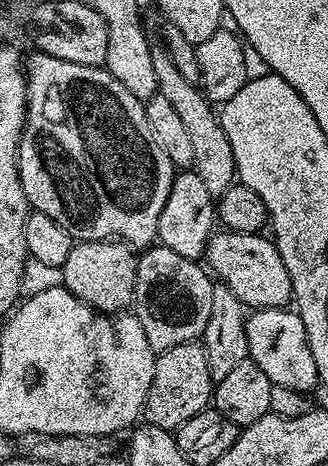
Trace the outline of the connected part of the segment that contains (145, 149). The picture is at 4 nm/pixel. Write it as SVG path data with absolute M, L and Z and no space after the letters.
M33 51L30 57L24 62L23 68L27 78L27 104L25 107L25 129L21 133L21 142L17 144L17 170L23 187L23 195L29 201L30 206L36 212L43 215L51 215L63 231L73 236L74 242L78 241L111 241L118 240L137 251L144 251L157 241L159 231L159 215L163 215L163 205L167 203L167 195L171 195L171 183L175 176L175 170L167 151L155 143L155 135L147 123L147 115L143 102L115 75L99 65L84 65L83 63L67 63L67 59L55 59L55 55L47 55L40 51Z

